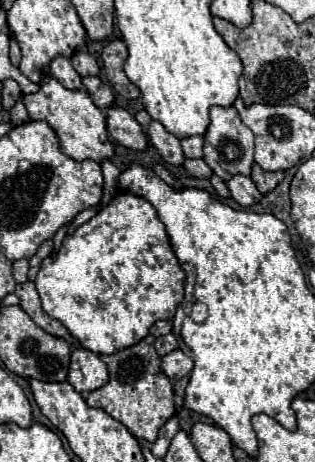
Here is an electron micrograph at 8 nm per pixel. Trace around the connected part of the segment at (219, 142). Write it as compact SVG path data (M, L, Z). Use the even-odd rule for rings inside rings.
M234 107L210 109L210 125L204 135L204 161L224 181L230 181L234 175L250 175L254 163L254 135L240 121Z

